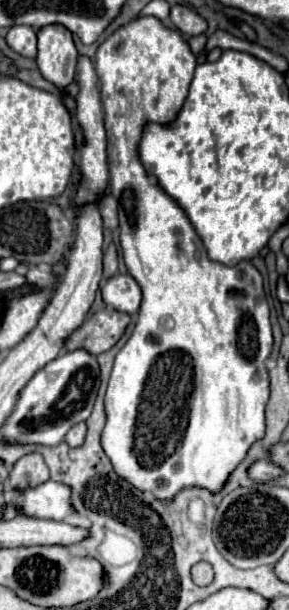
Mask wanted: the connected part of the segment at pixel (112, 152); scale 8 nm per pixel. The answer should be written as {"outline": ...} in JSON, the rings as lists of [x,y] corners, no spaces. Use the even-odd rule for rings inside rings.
{"outline":[[[141,17],[131,21],[129,25],[121,27],[115,31],[107,41],[103,41],[97,49],[97,75],[99,75],[99,89],[101,89],[101,103],[105,107],[105,129],[107,129],[107,161],[109,161],[109,173],[111,173],[111,193],[119,203],[119,229],[121,229],[121,247],[123,247],[123,259],[127,263],[129,273],[135,277],[135,281],[141,287],[143,301],[137,313],[137,325],[129,337],[129,341],[123,345],[123,349],[117,353],[109,387],[105,393],[105,427],[101,433],[101,447],[105,455],[109,457],[113,471],[125,479],[129,485],[143,493],[153,493],[155,499],[159,501],[171,501],[179,491],[189,489],[189,487],[199,487],[207,489],[209,493],[219,493],[225,483],[229,481],[231,473],[237,469],[237,465],[247,457],[249,447],[265,437],[265,407],[269,403],[269,373],[265,367],[265,361],[271,355],[273,349],[273,333],[271,333],[271,323],[269,323],[269,305],[265,301],[263,293],[263,279],[261,273],[253,267],[251,261],[237,263],[233,267],[225,267],[223,263],[213,263],[205,255],[205,247],[201,243],[201,237],[197,235],[191,219],[183,211],[183,207],[165,193],[165,189],[159,185],[159,181],[149,175],[141,163],[139,157],[139,145],[143,139],[143,131],[149,123],[159,123],[159,125],[171,125],[185,99],[187,99],[187,89],[193,79],[195,67],[197,67],[197,57],[191,53],[187,41],[183,35],[169,27],[167,23],[159,21],[157,17]]]}

